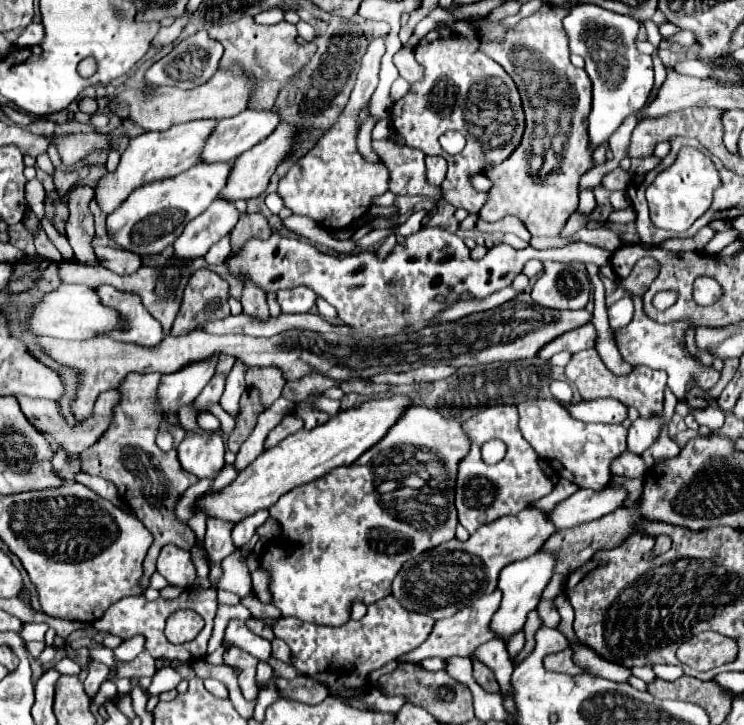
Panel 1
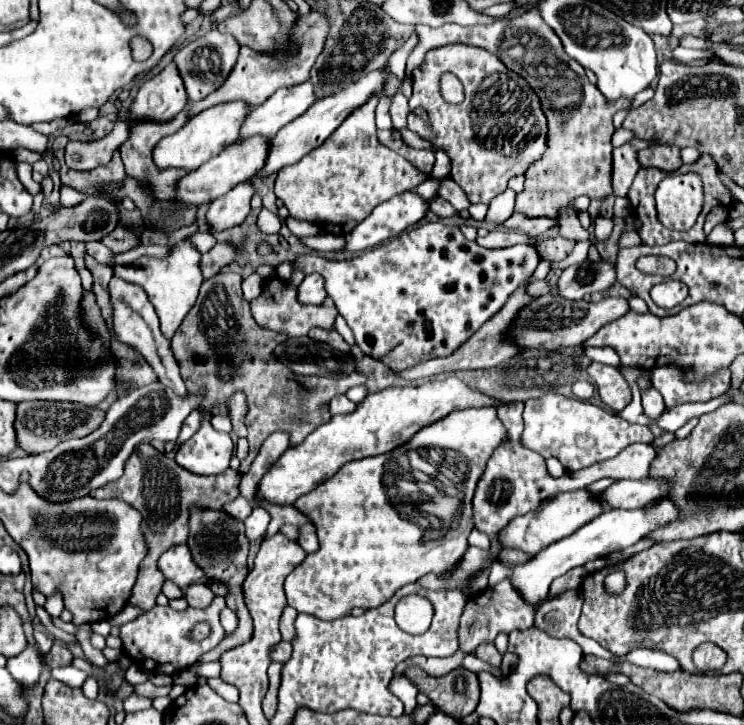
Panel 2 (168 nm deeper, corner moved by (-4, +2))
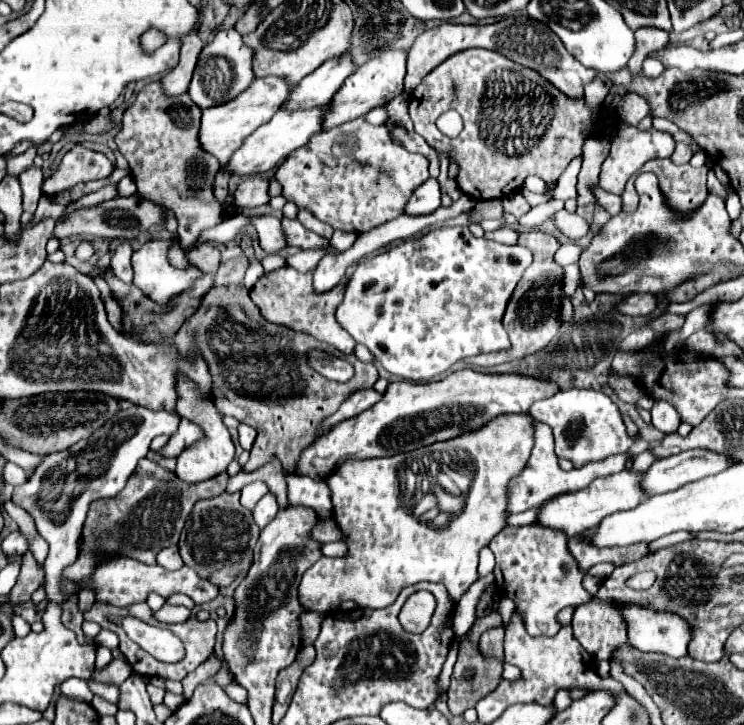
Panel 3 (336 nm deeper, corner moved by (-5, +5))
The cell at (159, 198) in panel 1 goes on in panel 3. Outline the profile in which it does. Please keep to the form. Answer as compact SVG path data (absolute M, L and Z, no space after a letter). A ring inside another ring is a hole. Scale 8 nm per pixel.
M320 105L320 107L310 107L310 109L278 109L278 113L262 127L258 127L242 145L242 149L238 149L230 163L228 169L232 173L238 175L258 175L264 171L274 169L276 165L280 165L294 149L306 145L318 131L322 131L322 121L326 115L328 105Z

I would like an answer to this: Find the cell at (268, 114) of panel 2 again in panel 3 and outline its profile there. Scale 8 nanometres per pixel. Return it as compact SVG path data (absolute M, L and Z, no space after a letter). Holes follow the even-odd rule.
M350 55L328 59L322 63L322 67L310 73L310 77L304 77L298 83L298 89L294 89L294 97L286 101L286 107L294 109L294 105L326 105L354 71L356 65L352 63Z

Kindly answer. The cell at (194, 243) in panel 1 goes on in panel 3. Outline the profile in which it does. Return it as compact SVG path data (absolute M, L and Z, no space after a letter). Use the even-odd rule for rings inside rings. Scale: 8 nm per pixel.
M246 177L234 191L234 201L238 207L258 207L270 201L268 179L266 177Z

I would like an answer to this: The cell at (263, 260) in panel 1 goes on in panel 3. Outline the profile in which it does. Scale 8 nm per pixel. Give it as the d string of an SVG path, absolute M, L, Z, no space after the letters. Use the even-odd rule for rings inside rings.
M438 227L438 229L428 231L428 235L424 235L420 239L406 239L400 245L396 245L396 247L384 251L384 253L376 253L374 257L364 259L356 267L354 275L348 281L348 289L344 293L344 301L336 309L336 321L342 325L342 329L346 329L352 335L352 339L356 343L362 343L362 345L368 347L388 373L400 375L400 377L404 377L408 381L430 381L432 377L448 371L454 363L462 361L462 359L468 359L468 357L474 357L474 355L480 355L480 353L502 351L502 349L510 347L508 333L502 327L502 315L504 315L504 309L506 309L506 301L510 299L516 283L520 281L522 273L526 271L526 267L530 263L532 263L532 253L526 247L502 245L502 243L496 243L496 241L488 241L484 237L476 239L470 233L468 227Z

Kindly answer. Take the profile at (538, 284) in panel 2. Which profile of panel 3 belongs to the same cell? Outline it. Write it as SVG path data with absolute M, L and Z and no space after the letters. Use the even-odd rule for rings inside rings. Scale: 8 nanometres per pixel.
M576 265L566 269L566 277L564 277L564 293L570 297L578 287L582 287L582 277Z

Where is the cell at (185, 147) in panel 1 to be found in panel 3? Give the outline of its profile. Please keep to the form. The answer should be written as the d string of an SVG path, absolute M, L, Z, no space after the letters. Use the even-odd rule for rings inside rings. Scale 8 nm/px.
M276 75L258 77L254 81L254 85L250 85L250 89L246 89L246 93L240 93L236 99L226 101L226 105L216 105L216 107L206 109L202 115L202 127L200 127L202 149L206 149L206 153L214 155L220 161L220 165L226 167L230 161L230 155L244 143L244 139L250 133L254 133L260 125L270 121L270 117L288 99L292 89L294 89L294 85L286 83L284 79L280 79Z

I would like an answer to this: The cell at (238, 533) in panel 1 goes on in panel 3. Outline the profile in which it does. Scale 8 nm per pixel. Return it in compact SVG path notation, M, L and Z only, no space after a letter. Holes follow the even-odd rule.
M268 493L268 495L264 495L258 503L256 503L256 507L254 507L254 511L252 511L252 515L254 515L254 519L256 519L256 523L258 523L258 527L262 529L262 527L266 527L268 525L268 521L270 519L274 519L274 513L278 513L278 501L276 501L276 497L272 495L272 493Z

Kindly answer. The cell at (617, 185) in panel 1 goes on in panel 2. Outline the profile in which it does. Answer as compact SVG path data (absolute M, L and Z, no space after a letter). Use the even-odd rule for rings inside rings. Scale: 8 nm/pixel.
M529 8L509 22L495 22L491 26L477 26L477 32L469 32L459 24L443 24L439 28L417 26L419 44L407 58L407 76L413 68L421 64L421 58L429 48L439 48L445 44L461 42L489 50L497 54L499 60L523 76L533 92L541 100L541 110L547 116L547 150L535 160L525 172L525 188L517 194L515 212L529 218L557 218L559 208L569 206L577 196L587 192L599 192L599 198L613 194L611 174L611 136L613 136L613 114L617 110L627 110L631 100L621 100L621 104L605 104L605 96L587 80L585 70L565 54L561 40L545 24L539 8Z

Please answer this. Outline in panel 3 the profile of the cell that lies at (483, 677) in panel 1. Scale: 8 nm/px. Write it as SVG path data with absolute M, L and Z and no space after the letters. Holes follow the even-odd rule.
M494 627L488 629L480 635L480 649L482 655L492 655L492 657L502 657L502 643L504 643L504 629L502 627Z

